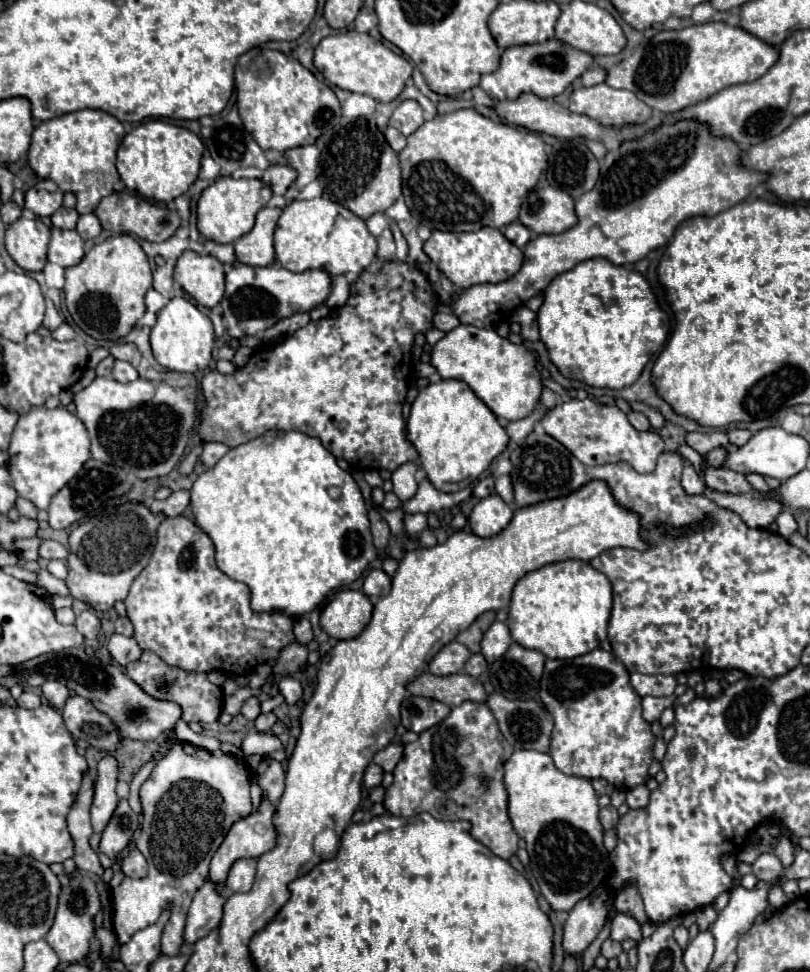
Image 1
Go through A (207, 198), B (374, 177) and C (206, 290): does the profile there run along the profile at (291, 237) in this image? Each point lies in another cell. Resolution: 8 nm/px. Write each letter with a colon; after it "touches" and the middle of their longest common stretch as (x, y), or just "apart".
A: apart
B: touches (345, 207)
C: apart

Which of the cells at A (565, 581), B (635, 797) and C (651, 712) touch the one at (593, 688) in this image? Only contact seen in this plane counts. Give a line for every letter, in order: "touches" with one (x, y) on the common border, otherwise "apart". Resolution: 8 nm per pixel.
A: touches (573, 657)
B: touches (636, 785)
C: touches (641, 713)

